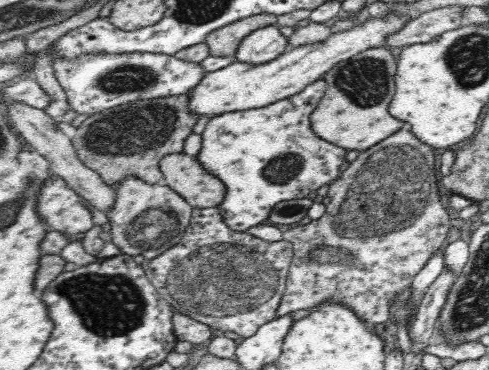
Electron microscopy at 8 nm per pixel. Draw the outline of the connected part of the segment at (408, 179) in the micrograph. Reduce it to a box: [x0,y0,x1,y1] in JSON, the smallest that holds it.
[276,129,451,325]

